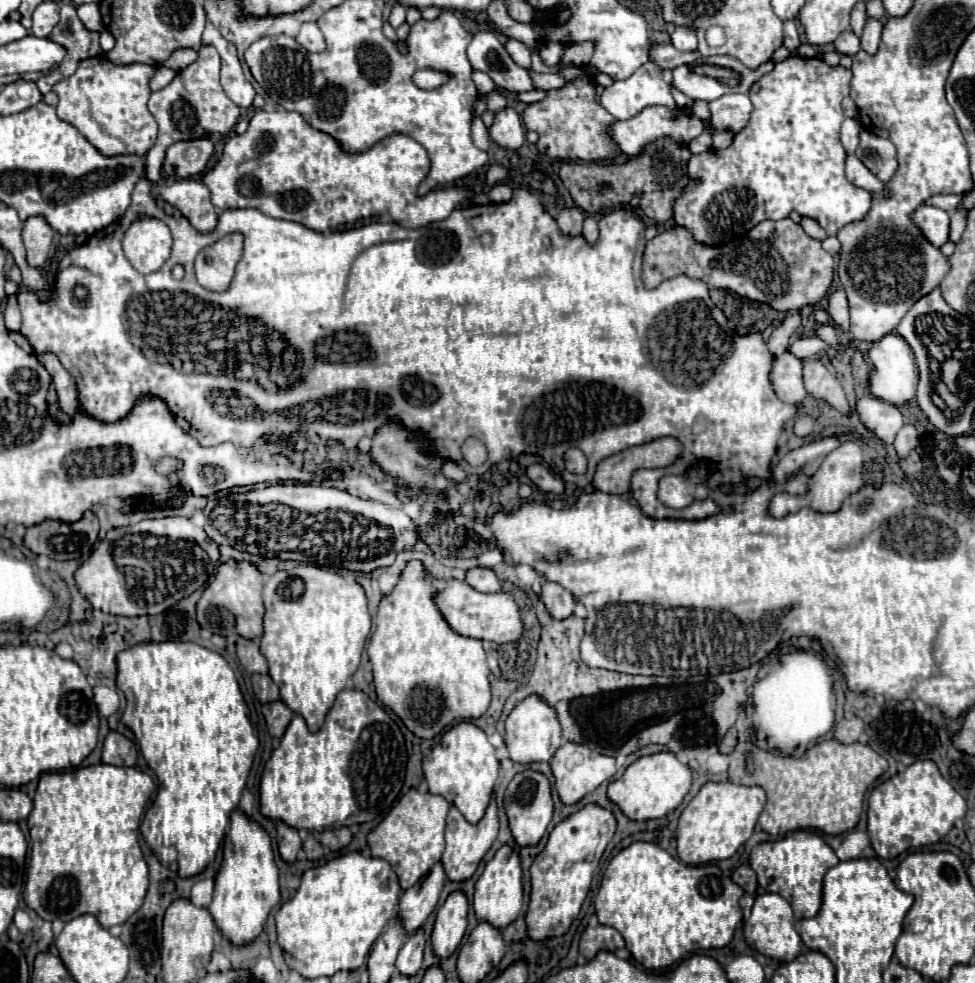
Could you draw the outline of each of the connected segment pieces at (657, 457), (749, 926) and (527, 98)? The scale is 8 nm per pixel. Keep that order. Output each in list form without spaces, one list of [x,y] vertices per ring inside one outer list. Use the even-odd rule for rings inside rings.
[[[672,437],[656,439],[646,445],[620,451],[596,467],[594,489],[612,495],[624,495],[630,491],[630,479],[638,469],[666,467],[680,455],[680,443]]]
[[[764,893],[756,897],[752,913],[744,923],[744,937],[752,949],[778,961],[792,961],[802,951],[802,939],[796,933],[796,919],[794,919],[792,907],[786,899],[782,899],[776,893]]]
[[[534,89],[534,91],[528,91],[528,93],[520,93],[520,95],[516,95],[516,99],[522,101],[522,103],[526,103],[526,105],[530,105],[530,103],[538,103],[538,101],[542,101],[546,95],[548,95],[546,89]]]

